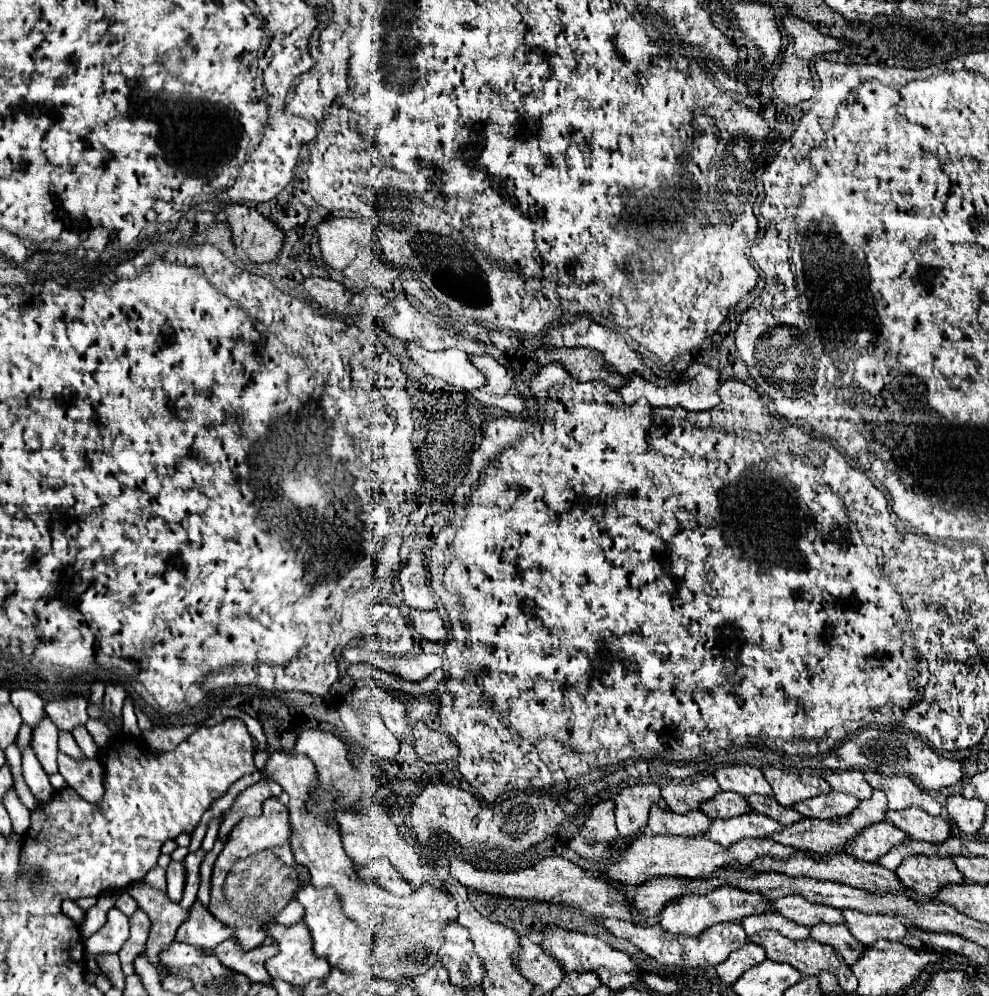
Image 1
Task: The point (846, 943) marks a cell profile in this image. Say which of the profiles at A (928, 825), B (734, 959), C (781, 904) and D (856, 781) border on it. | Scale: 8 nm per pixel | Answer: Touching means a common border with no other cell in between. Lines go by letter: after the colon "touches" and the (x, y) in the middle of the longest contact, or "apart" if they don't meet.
A: apart
B: apart
C: touches (827, 923)
D: apart

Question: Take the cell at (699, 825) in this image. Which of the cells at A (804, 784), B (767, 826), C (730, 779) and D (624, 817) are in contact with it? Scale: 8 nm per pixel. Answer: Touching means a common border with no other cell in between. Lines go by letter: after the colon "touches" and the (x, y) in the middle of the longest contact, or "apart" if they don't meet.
A: apart
B: touches (707, 828)
C: apart
D: touches (649, 812)

